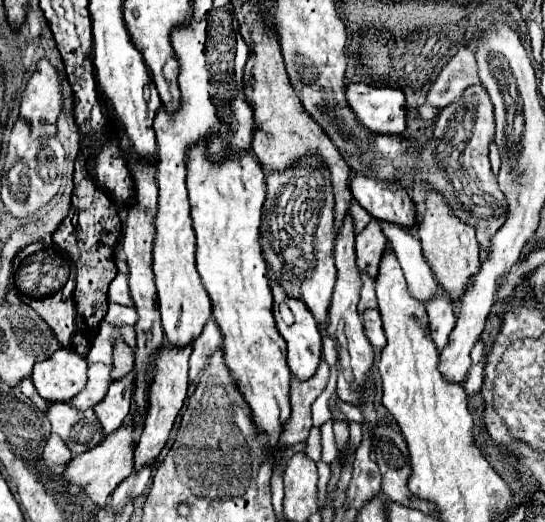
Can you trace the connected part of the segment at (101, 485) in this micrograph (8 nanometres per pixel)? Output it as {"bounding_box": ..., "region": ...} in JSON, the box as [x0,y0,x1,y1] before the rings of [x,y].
{"bounding_box":[63,421,135,505],"region":[[[125,421],[121,425],[121,429],[117,429],[115,433],[107,435],[95,449],[89,449],[87,453],[77,455],[75,459],[71,459],[71,463],[67,465],[63,477],[71,483],[77,483],[85,489],[85,493],[97,503],[97,505],[105,505],[105,501],[109,499],[109,495],[113,493],[113,489],[133,473],[133,447],[135,447],[135,425],[133,421]]]}

